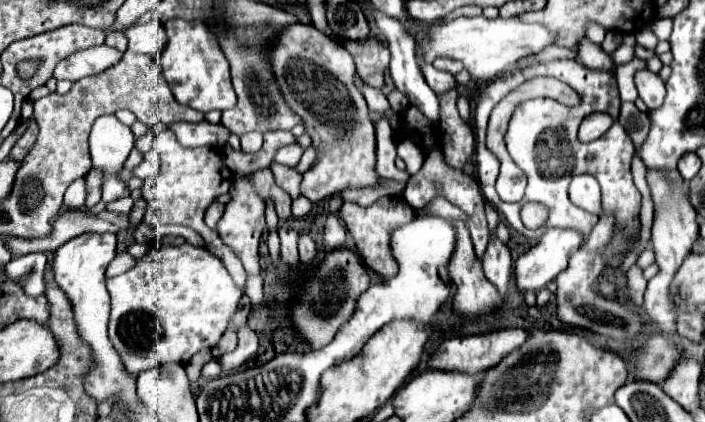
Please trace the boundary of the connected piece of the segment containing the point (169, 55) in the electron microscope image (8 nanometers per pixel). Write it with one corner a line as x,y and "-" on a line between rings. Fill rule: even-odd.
172,18
164,22
166,30
166,46
160,52
160,66
164,72
164,78
174,94
174,98
190,106
202,114
210,110
226,110
236,104
236,94
230,82
230,64
222,52
222,48
204,38
212,38
208,26
202,20
182,20
182,18

